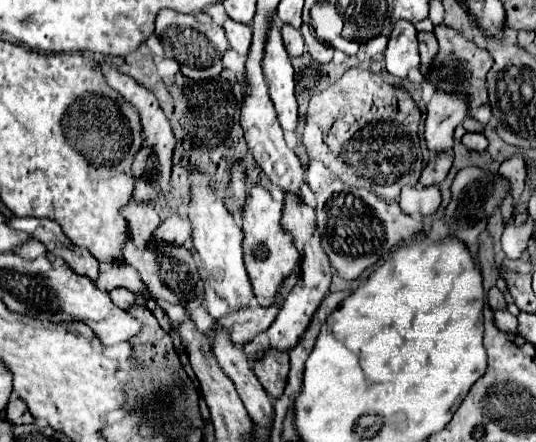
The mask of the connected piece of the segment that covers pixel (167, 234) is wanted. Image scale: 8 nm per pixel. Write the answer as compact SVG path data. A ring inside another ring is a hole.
M173 215L167 221L163 221L159 225L159 229L155 231L155 237L161 241L171 241L175 245L183 245L185 241L191 241L191 221L189 217L181 217L181 215Z

